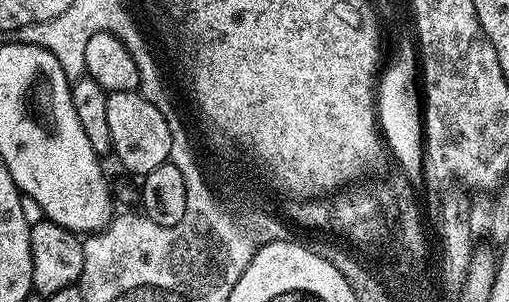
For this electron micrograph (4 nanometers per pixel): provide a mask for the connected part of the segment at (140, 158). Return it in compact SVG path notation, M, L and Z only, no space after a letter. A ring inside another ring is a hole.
M117 91L107 94L107 113L109 132L113 139L111 153L121 164L126 172L131 175L145 175L153 171L153 167L161 167L168 161L170 155L169 123L165 123L165 115L149 103L143 94L136 91Z

